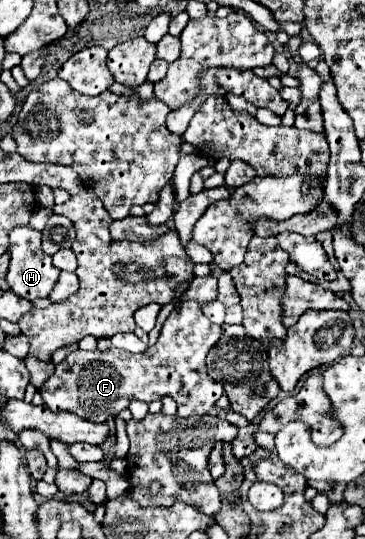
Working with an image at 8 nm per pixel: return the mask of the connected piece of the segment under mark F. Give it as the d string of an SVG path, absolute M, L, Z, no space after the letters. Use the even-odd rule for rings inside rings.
M186 302L182 310L174 310L166 318L166 326L161 329L158 341L146 352L130 354L120 348L110 348L108 352L76 350L56 366L56 372L40 386L38 392L50 410L66 410L92 422L106 422L120 410L128 408L132 400L150 404L164 396L172 396L176 400L176 415L180 418L196 414L204 416L224 394L222 384L214 382L206 374L204 360L220 336L220 326L212 324L202 314L198 302Z

